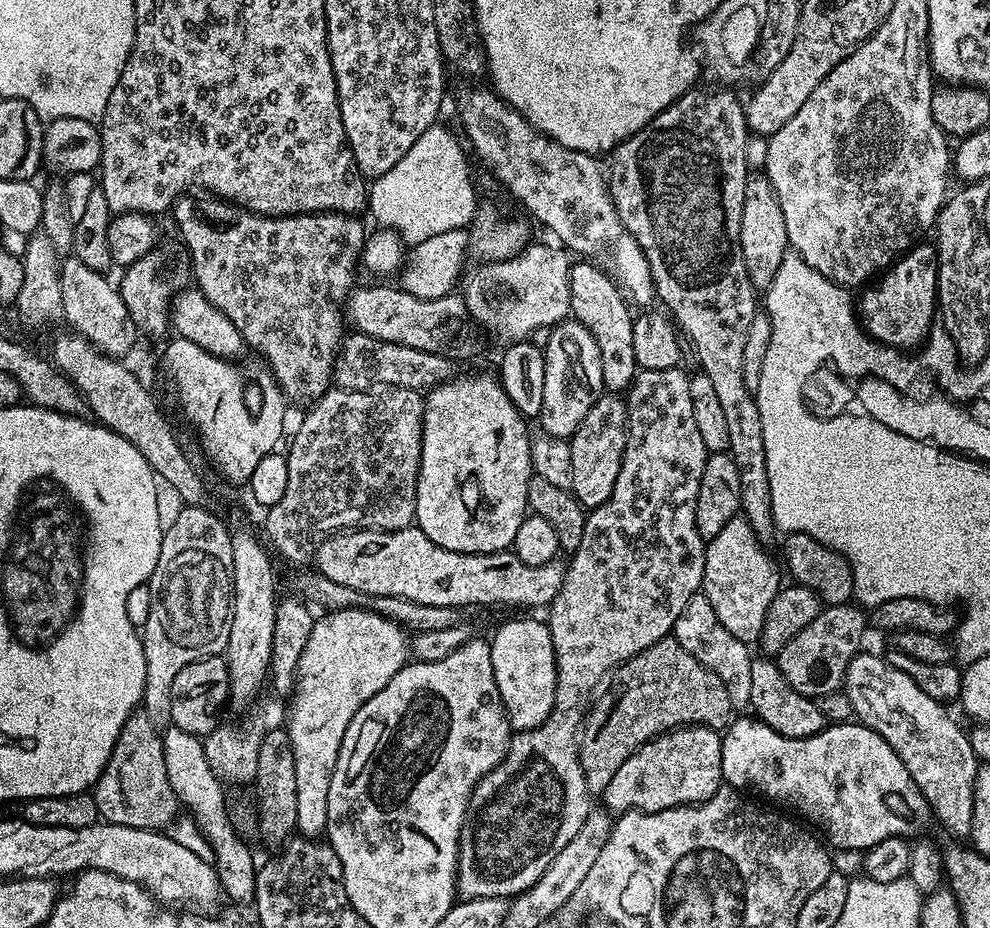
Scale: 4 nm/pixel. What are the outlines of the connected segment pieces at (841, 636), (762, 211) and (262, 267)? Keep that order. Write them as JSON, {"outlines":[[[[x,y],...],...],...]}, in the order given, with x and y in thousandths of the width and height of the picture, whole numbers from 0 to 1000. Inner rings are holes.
{"outlines":[[[[861,649],[842,651],[828,658],[826,666],[822,666],[818,675],[806,679],[806,683],[802,683],[788,706],[783,708],[797,739],[806,748],[821,752],[849,745],[855,722],[870,702],[873,672],[875,677],[874,656]]],[[[771,188],[757,189],[754,196],[747,260],[749,261],[749,278],[754,282],[758,304],[765,313],[775,313],[782,304],[782,295],[786,295],[786,287],[790,287],[792,277],[797,275],[798,264],[790,222],[782,209],[782,200]]],[[[213,209],[180,212],[172,225],[172,233],[182,245],[197,309],[205,319],[212,321],[212,325],[216,325],[216,330],[236,347],[236,351],[240,351],[240,360],[244,360],[247,372],[256,375],[271,391],[279,408],[278,417],[287,423],[288,432],[314,438],[325,430],[336,417],[336,398],[344,367],[349,362],[349,341],[345,329],[361,305],[360,284],[362,289],[370,258],[370,249],[363,241],[365,238],[343,228],[262,233]]]]}

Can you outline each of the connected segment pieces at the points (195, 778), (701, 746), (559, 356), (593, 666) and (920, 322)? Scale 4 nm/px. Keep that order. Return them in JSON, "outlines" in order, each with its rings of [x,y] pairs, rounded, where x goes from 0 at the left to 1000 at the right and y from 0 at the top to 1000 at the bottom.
{"outlines":[[[[169,781],[165,788],[165,811],[167,814],[168,836],[183,867],[197,883],[203,898],[212,908],[223,960],[238,972],[251,973],[258,967],[259,941],[261,933],[252,912],[240,899],[231,877],[225,842],[212,829],[208,820],[206,801],[190,788],[178,781]]],[[[692,782],[681,784],[678,789],[670,789],[653,800],[628,825],[624,825],[624,834],[616,838],[616,847],[608,855],[608,866],[619,877],[627,875],[664,875],[674,871],[689,871],[692,866],[708,866],[718,860],[729,847],[729,793],[722,784]]],[[[580,343],[571,344],[561,350],[553,362],[554,371],[548,372],[552,416],[547,416],[547,442],[543,456],[549,460],[546,462],[555,470],[577,472],[584,463],[588,450],[592,450],[596,438],[600,438],[600,433],[604,433],[604,429],[611,426],[612,419],[608,412],[608,386],[604,386],[604,373],[600,370],[600,360],[596,360],[596,356],[592,356],[592,351],[588,351]]],[[[690,395],[677,399],[646,399],[643,400],[637,418],[632,423],[634,436],[634,471],[632,485],[628,494],[628,506],[624,506],[624,519],[620,519],[620,528],[608,545],[597,548],[591,555],[588,584],[584,593],[577,596],[570,613],[568,636],[564,636],[558,650],[553,652],[552,676],[556,679],[556,688],[560,692],[562,706],[562,742],[560,744],[560,765],[547,782],[539,787],[521,789],[513,800],[513,811],[509,820],[498,832],[491,834],[481,844],[477,853],[477,862],[473,865],[473,877],[469,885],[469,892],[465,895],[465,915],[463,916],[463,933],[461,934],[461,960],[468,969],[482,970],[483,968],[520,968],[539,955],[552,942],[556,929],[568,920],[572,907],[588,894],[588,886],[592,886],[592,877],[600,870],[599,859],[592,847],[590,831],[586,824],[586,803],[584,794],[587,792],[592,775],[592,768],[599,753],[598,745],[610,733],[614,723],[625,721],[626,717],[640,710],[648,700],[661,696],[661,692],[672,689],[682,678],[685,662],[693,657],[693,649],[708,637],[711,627],[711,592],[713,584],[705,575],[703,566],[703,542],[705,541],[705,524],[709,519],[709,506],[713,502],[717,488],[713,485],[713,476],[709,476],[709,467],[701,450],[701,433],[697,433],[697,405],[691,402]]],[[[933,262],[918,267],[884,305],[872,311],[874,315],[870,323],[868,320],[867,344],[872,357],[890,373],[902,377],[921,377],[917,375],[936,367],[937,359],[943,352],[941,344],[947,341],[949,295],[944,266]]]]}

